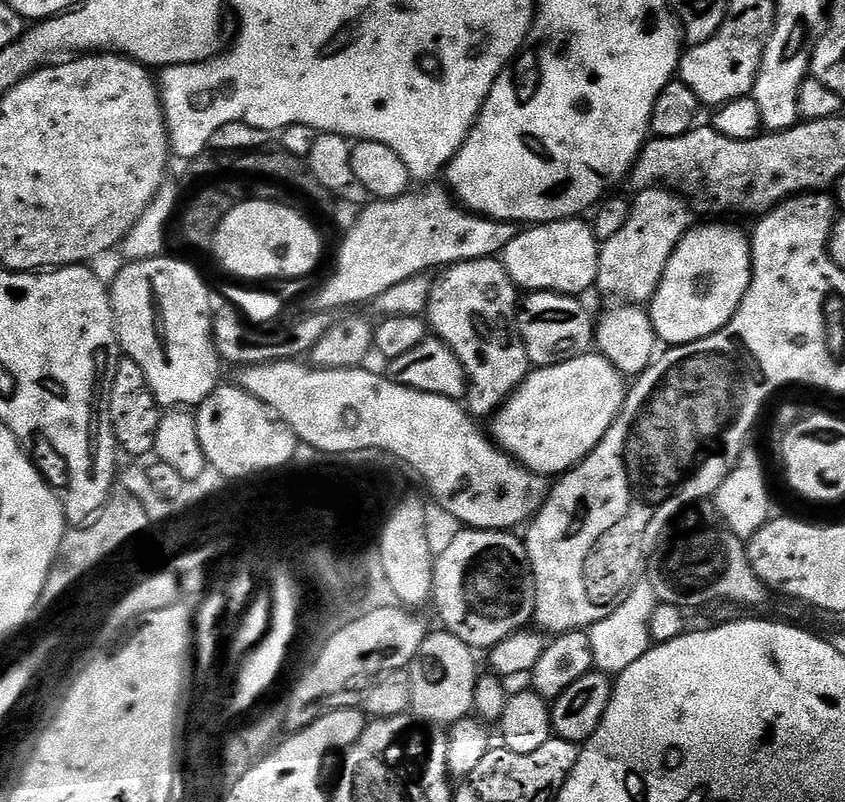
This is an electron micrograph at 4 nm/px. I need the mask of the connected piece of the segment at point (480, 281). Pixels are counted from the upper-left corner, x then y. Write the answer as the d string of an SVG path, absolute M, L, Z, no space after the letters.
M499 259L450 264L433 279L426 319L429 329L462 362L468 375L466 407L473 417L491 418L528 377L526 346L516 326L518 289Z

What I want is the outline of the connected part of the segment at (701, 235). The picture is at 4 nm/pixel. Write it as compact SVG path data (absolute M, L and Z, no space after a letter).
M704 222L701 228L689 227L674 254L670 254L670 262L666 262L658 290L650 301L650 315L657 341L664 343L665 340L668 346L698 342L726 327L738 310L752 281L752 246L746 232L728 223L732 222Z

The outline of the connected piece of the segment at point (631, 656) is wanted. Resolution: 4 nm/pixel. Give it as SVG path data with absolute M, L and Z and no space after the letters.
M637 582L610 615L590 627L587 633L592 663L597 671L607 676L617 676L628 666L634 666L634 662L638 662L638 658L642 658L642 654L646 654L653 647L650 618L654 618L657 603L652 587L647 582Z

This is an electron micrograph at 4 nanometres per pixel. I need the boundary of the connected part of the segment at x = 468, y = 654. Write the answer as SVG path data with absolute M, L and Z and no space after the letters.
M443 630L429 631L408 668L412 683L411 715L433 726L451 726L459 720L469 719L474 712L472 703L478 675L476 656L474 649L466 642L462 642L462 638Z

